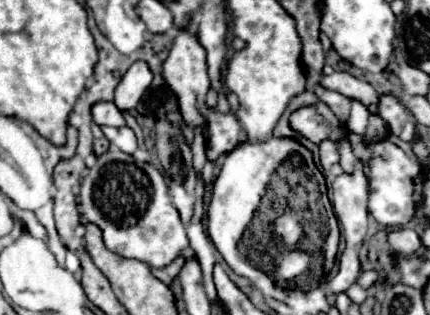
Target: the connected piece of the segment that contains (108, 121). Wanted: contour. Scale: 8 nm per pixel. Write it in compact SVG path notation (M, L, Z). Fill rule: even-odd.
M99 102L99 104L95 104L91 114L93 114L93 120L99 126L123 126L125 124L123 114L117 110L117 106L113 102Z

